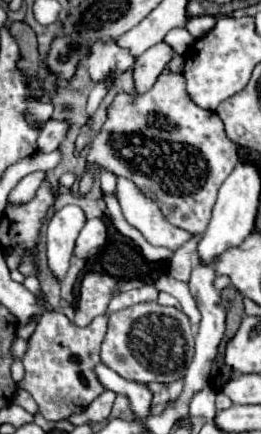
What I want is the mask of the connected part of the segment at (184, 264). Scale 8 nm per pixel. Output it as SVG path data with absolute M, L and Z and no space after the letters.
M192 234L192 238L174 252L174 258L170 262L170 276L180 280L180 282L186 282L188 276L190 276L190 266L192 266L192 254L196 250L200 242L200 234Z

